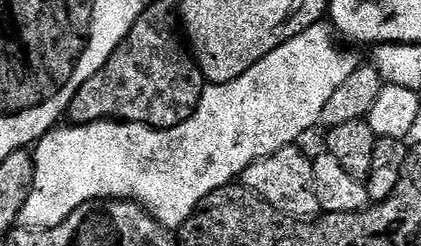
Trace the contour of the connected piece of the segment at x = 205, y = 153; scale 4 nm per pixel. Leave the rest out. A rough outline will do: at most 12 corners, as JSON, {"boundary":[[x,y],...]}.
{"boundary":[[310,26],[173,128],[34,145],[19,227],[130,200],[180,229],[293,147],[358,60]]}

